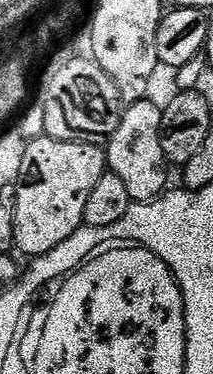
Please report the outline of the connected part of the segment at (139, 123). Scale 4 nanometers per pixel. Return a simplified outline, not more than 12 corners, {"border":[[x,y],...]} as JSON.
{"border":[[123,108],[106,167],[137,203],[165,194],[161,108]]}

